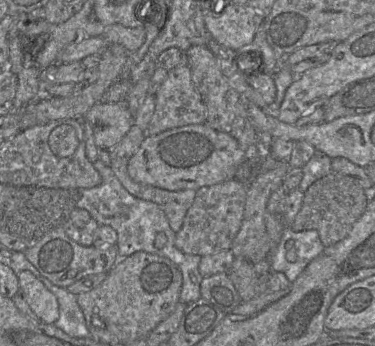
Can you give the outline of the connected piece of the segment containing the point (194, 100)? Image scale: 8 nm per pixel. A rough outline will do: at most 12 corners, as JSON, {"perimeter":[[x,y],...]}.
{"perimeter":[[188,64],[155,94],[147,136],[202,124],[207,107]]}

